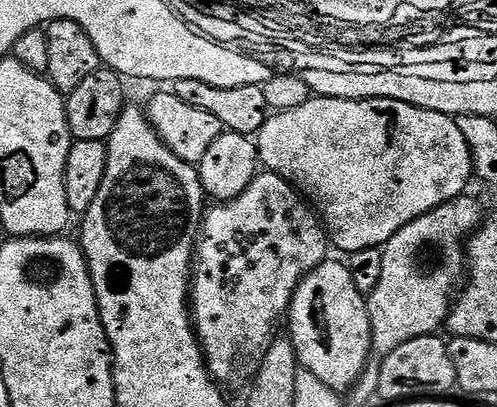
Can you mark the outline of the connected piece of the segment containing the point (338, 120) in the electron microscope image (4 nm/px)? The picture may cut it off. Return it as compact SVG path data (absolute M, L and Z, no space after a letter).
M312 95L303 105L287 112L278 112L268 115L265 126L257 134L257 147L259 149L259 163L266 171L275 172L281 178L285 178L313 205L316 213L323 221L323 227L332 245L335 244L343 251L350 254L366 248L382 248L409 222L429 214L437 206L447 204L450 200L456 200L458 196L468 191L467 183L473 180L471 166L471 151L465 142L465 134L457 126L454 118L445 114L437 114L433 110L425 110L417 106L409 106L409 102L397 102L389 98L377 98L376 100L346 100L345 98L333 98L332 96Z

